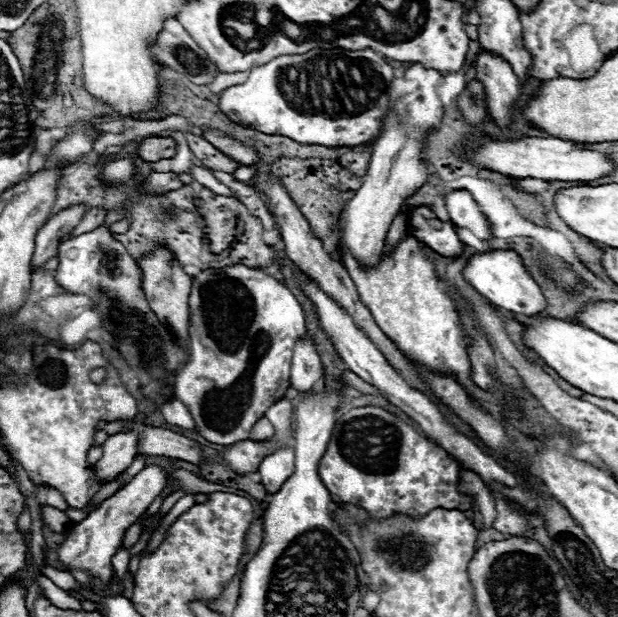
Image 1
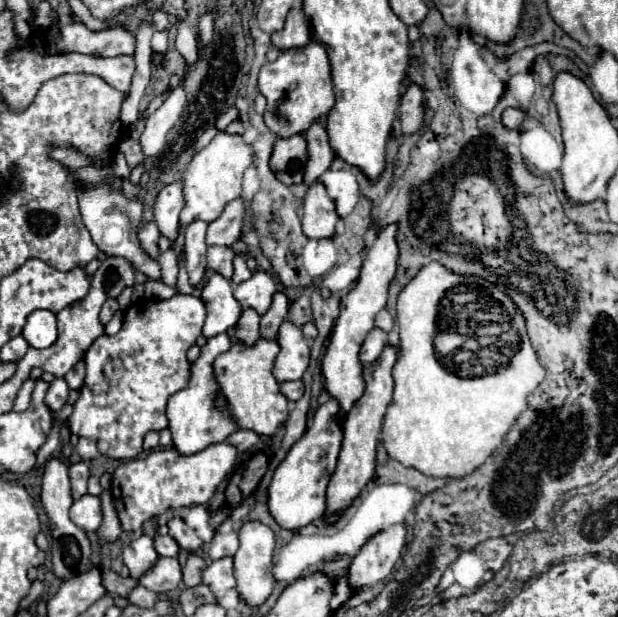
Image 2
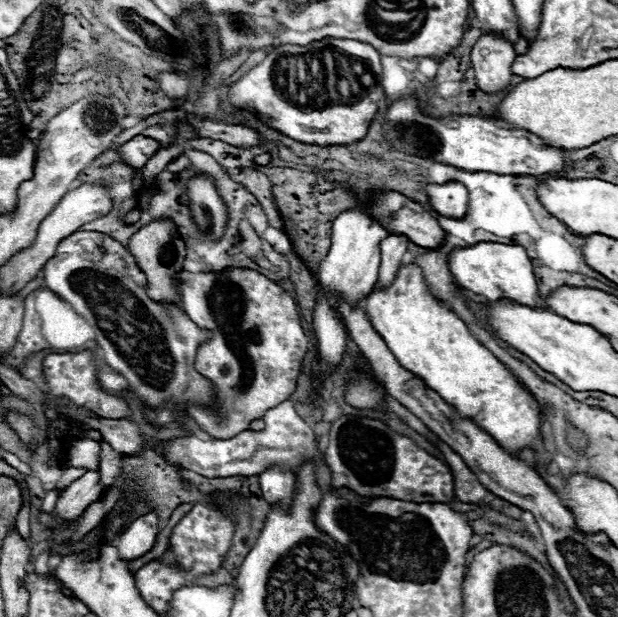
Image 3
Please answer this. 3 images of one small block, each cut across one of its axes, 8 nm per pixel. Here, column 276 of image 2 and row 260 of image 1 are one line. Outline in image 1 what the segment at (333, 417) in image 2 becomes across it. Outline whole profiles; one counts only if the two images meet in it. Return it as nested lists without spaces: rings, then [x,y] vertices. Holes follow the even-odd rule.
[[[490,250],[490,252],[474,254],[468,258],[462,274],[472,288],[476,288],[484,298],[488,298],[492,304],[504,310],[524,316],[534,316],[546,308],[546,298],[542,296],[540,286],[534,282],[522,258],[514,250]]]

